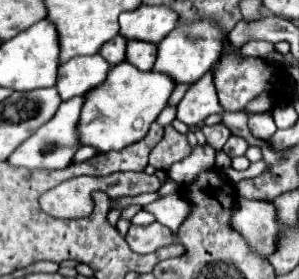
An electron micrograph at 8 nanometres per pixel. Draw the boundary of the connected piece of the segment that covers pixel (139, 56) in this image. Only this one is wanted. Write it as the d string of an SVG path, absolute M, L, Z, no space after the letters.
M130 40L126 48L126 60L138 70L152 70L156 62L156 44L144 40Z

